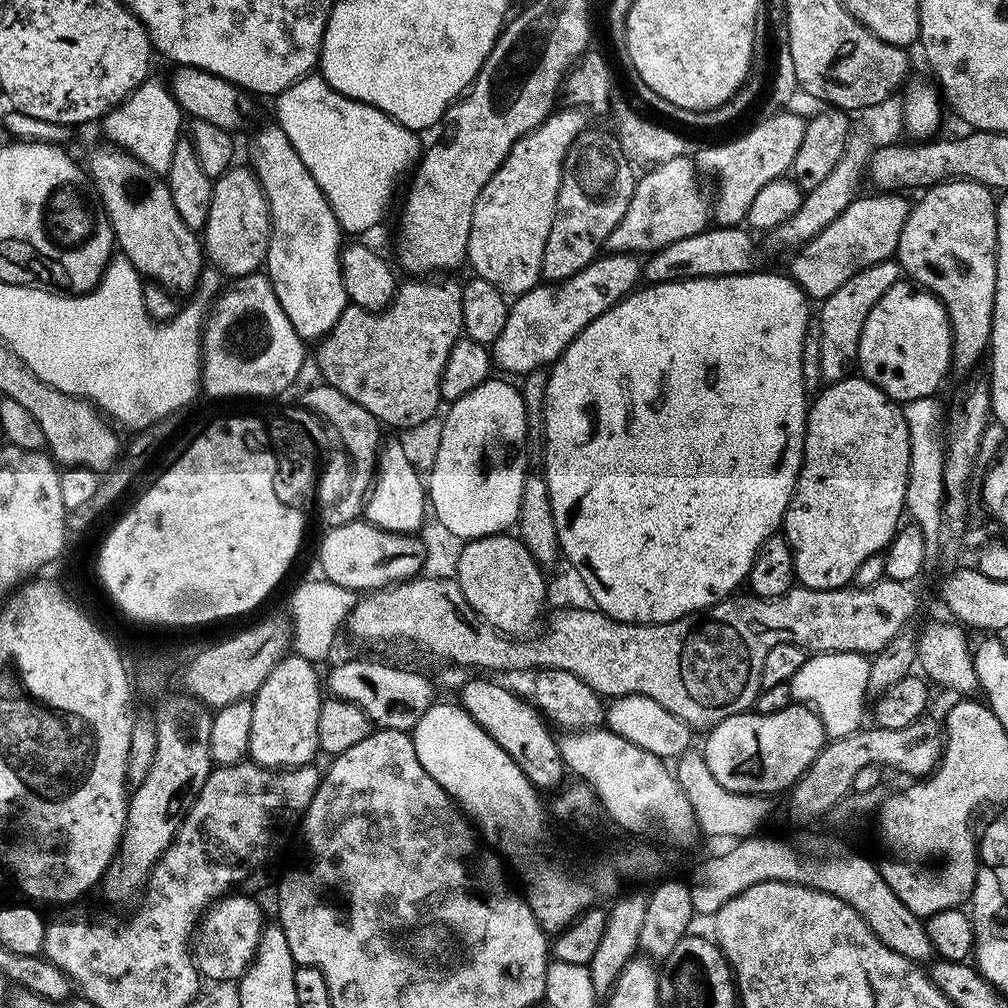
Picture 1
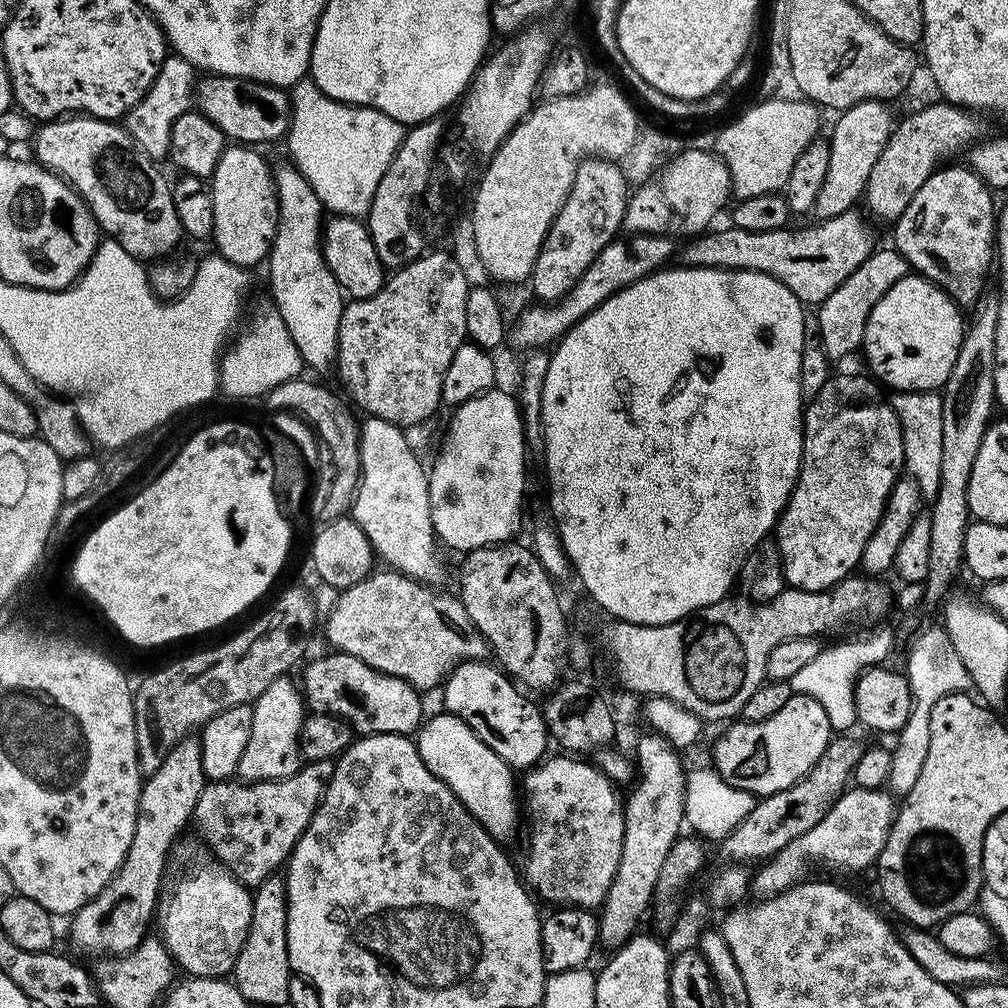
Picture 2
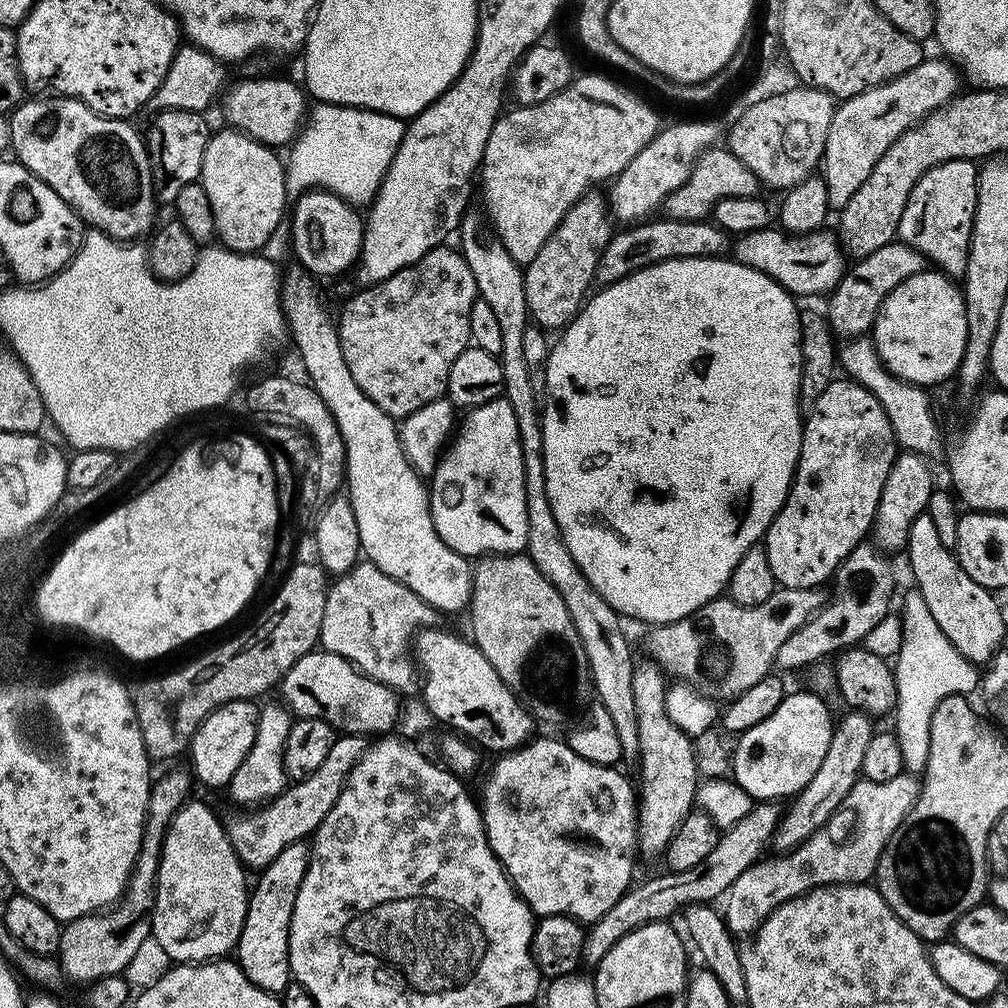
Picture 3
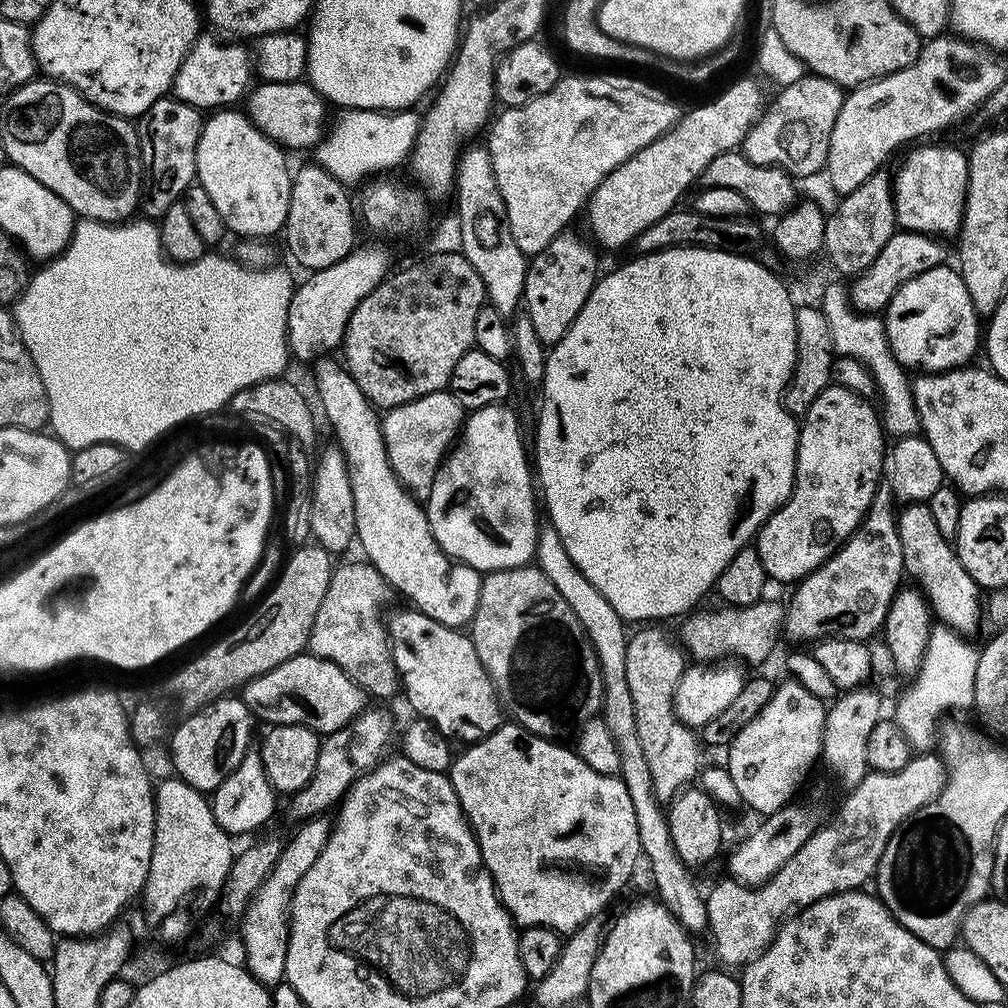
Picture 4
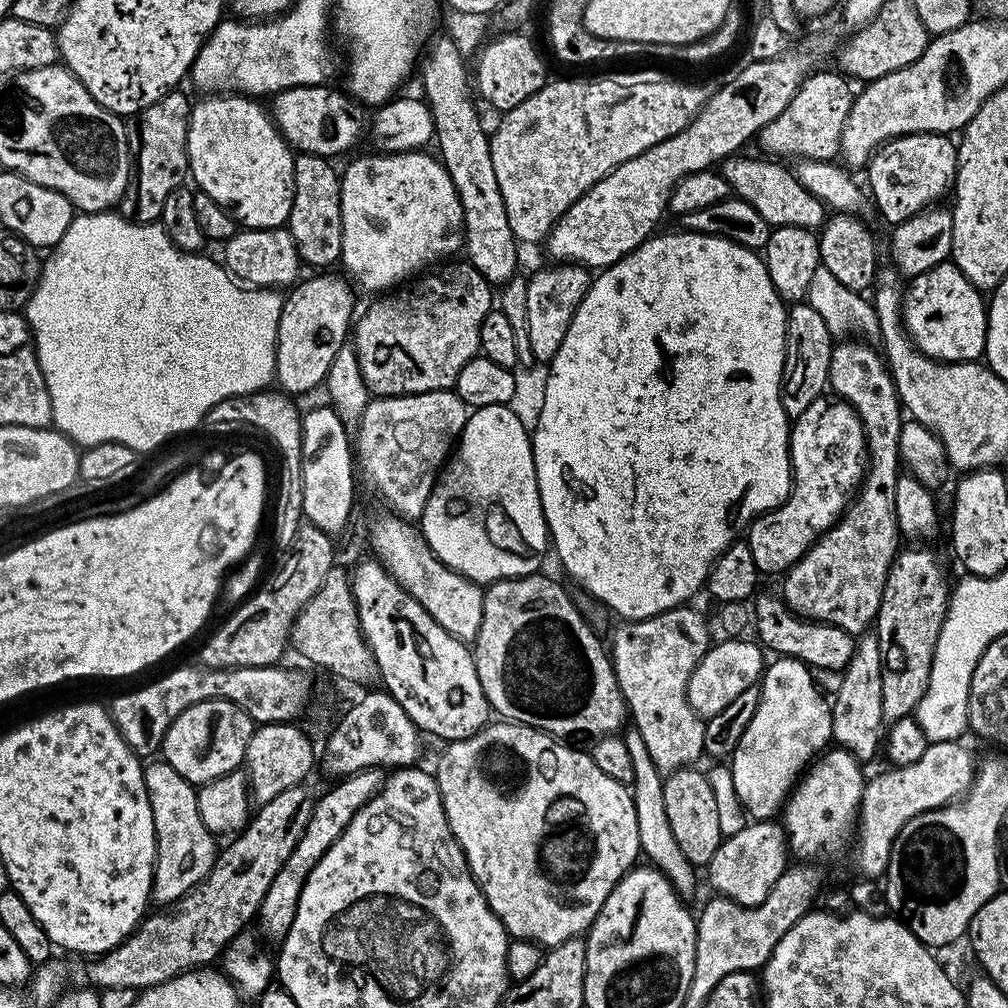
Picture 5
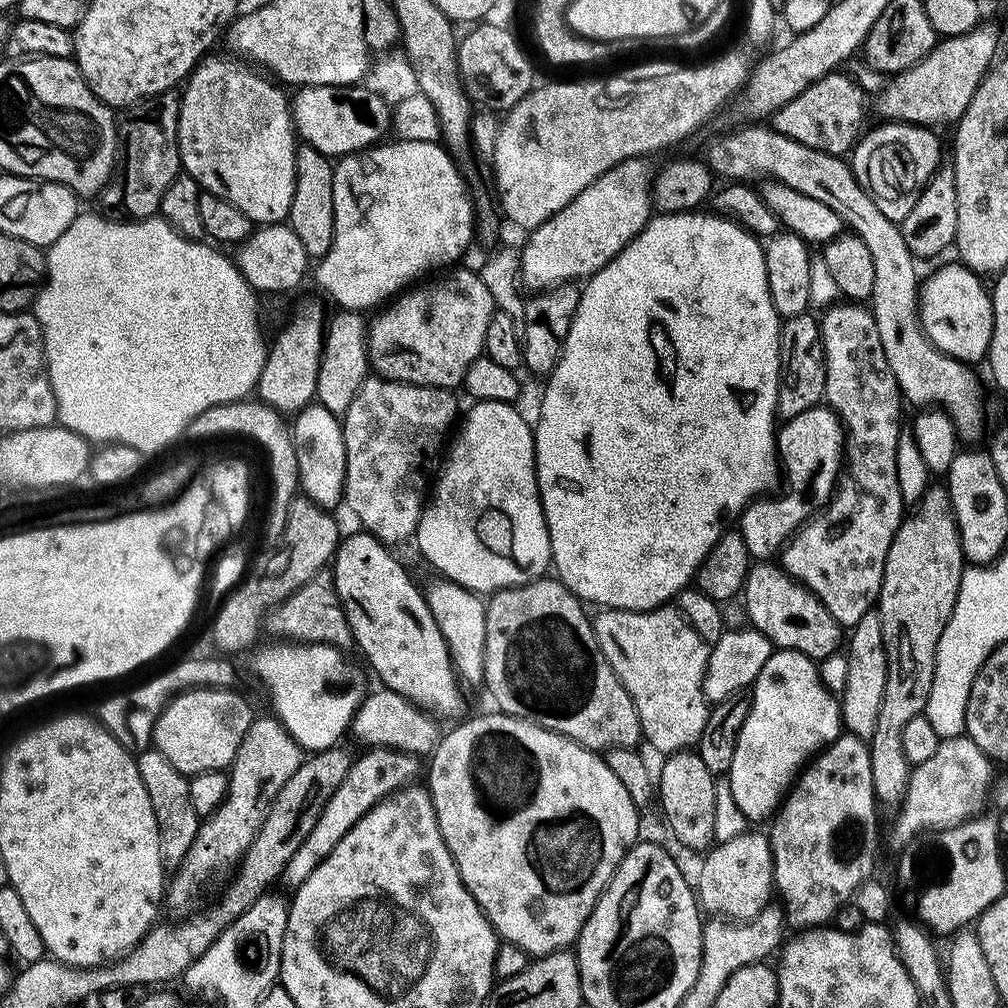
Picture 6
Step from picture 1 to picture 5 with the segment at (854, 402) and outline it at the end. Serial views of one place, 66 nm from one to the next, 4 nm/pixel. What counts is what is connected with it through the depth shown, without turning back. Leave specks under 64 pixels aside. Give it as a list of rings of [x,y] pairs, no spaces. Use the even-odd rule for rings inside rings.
[[[828,394],[810,402],[810,407],[795,417],[788,449],[792,455],[792,493],[786,503],[763,512],[746,529],[746,542],[761,574],[787,572],[823,532],[835,526],[866,471],[868,443],[862,422],[846,401]]]

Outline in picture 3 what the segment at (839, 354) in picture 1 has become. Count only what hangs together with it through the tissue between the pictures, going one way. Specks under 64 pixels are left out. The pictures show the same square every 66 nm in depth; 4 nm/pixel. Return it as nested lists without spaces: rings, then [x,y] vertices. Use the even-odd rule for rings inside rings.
[[[899,242],[882,246],[882,250],[874,250],[874,254],[859,257],[845,271],[844,276],[837,282],[836,288],[832,289],[827,297],[829,300],[826,315],[828,325],[831,326],[833,333],[840,338],[851,338],[871,333],[878,310],[884,299],[890,294],[890,290],[894,290],[894,286],[906,282],[906,278],[925,271],[925,268],[924,255],[908,244]]]

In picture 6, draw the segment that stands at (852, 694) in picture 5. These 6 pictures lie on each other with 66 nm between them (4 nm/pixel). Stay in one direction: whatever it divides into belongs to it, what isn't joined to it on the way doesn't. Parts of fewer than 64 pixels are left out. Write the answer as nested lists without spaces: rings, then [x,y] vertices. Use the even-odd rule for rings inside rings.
[[[873,610],[867,612],[866,614],[862,614],[862,622],[858,622],[856,625],[850,629],[849,638],[846,640],[846,648],[848,644],[848,665],[844,668],[844,693],[839,693],[838,699],[840,701],[840,718],[842,721],[842,728],[845,733],[857,736],[859,740],[869,741],[874,734],[874,726],[878,726],[878,710],[882,707],[882,694],[886,694],[886,662],[888,659],[886,658],[886,650],[884,649],[884,643],[882,642],[882,622],[880,621],[880,613],[879,611]]]

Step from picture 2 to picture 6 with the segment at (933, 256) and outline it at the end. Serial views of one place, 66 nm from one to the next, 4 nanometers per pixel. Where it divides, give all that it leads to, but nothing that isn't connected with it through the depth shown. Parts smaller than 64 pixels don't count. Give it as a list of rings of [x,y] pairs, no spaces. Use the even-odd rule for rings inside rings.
[[[880,122],[877,128],[867,132],[868,129],[857,139],[850,153],[852,173],[857,178],[864,178],[868,172],[866,189],[872,196],[874,206],[878,206],[878,210],[882,210],[886,218],[899,222],[906,218],[906,214],[910,214],[910,210],[914,210],[914,202],[918,202],[920,193],[928,184],[928,179],[933,176],[937,168],[941,167],[940,140],[932,133],[935,131],[931,127],[907,122]]]

